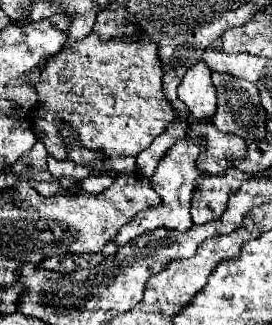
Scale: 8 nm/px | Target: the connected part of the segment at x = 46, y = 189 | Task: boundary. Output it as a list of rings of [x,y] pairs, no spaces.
[[[29,182],[39,194],[43,194],[43,196],[57,196],[57,194],[75,194],[75,190],[79,190],[79,184],[75,186],[75,188],[71,188],[71,190],[67,190],[67,188],[59,188],[59,184],[57,182]]]

